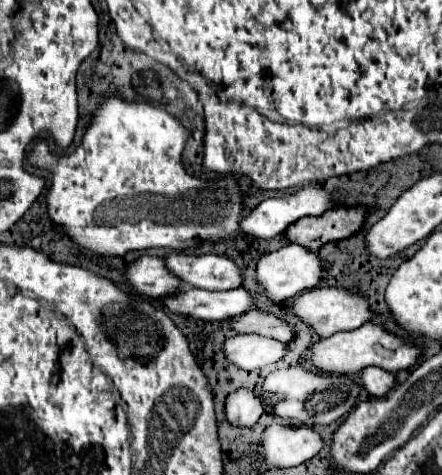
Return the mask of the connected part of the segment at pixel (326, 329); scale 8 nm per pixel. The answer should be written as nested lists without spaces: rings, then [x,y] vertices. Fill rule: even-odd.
[[[317,287],[311,291],[305,291],[293,299],[293,303],[287,307],[289,315],[305,323],[311,331],[319,335],[319,339],[327,339],[339,331],[351,331],[361,327],[369,321],[371,311],[367,305],[367,299],[361,293],[351,293],[349,289],[339,287]]]

